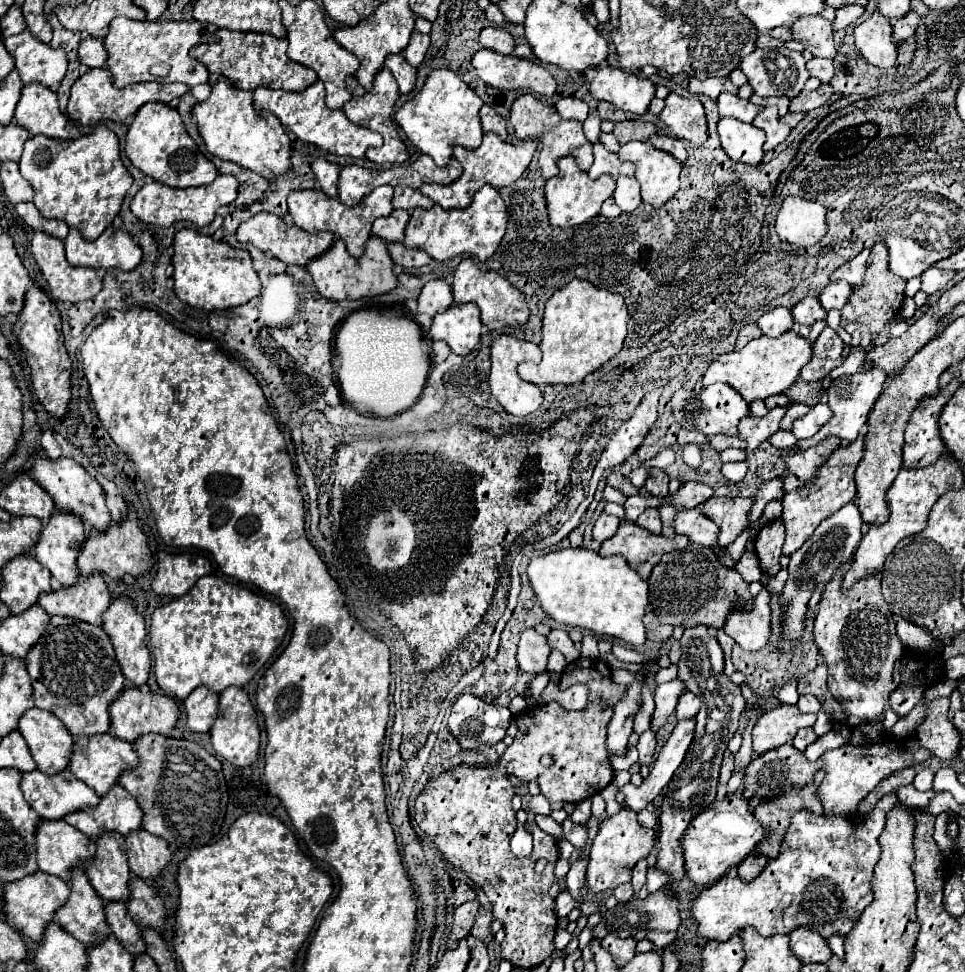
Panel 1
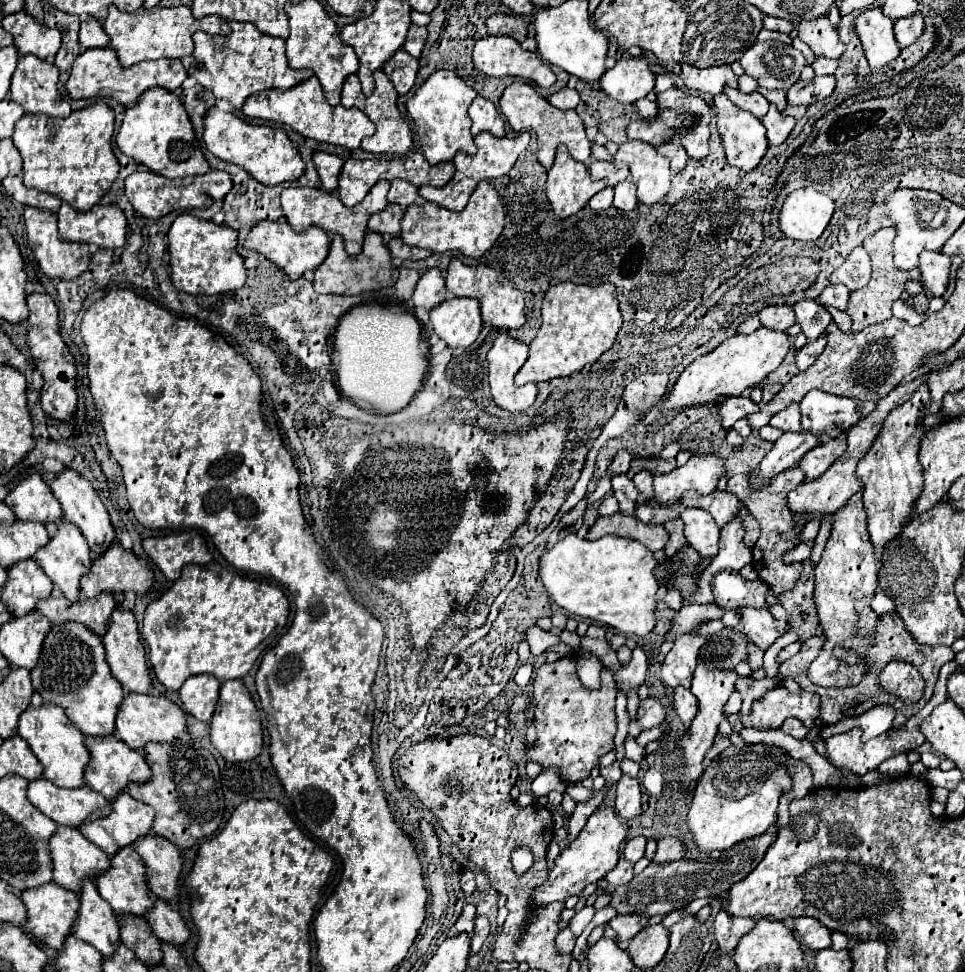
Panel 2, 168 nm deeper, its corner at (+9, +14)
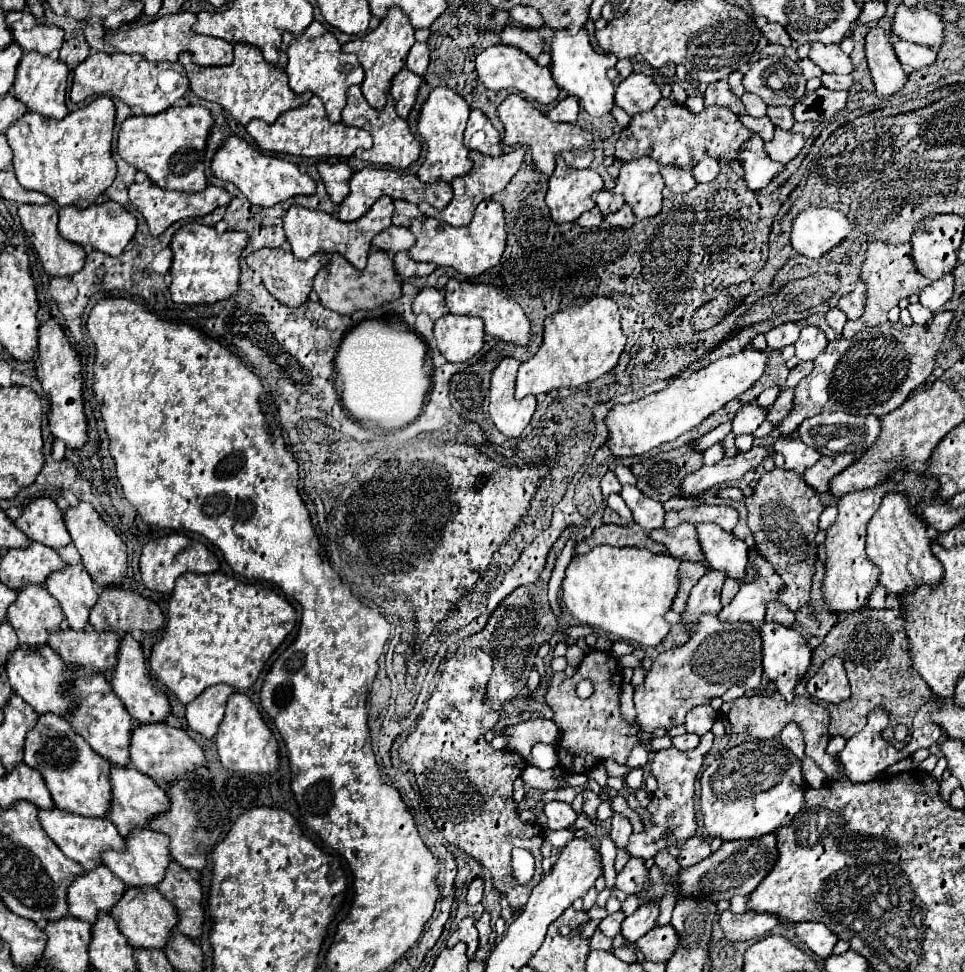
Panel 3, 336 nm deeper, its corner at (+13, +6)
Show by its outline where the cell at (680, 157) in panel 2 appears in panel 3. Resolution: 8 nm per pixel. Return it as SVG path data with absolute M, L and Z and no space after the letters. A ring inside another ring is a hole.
M668 165L668 167L662 167L660 173L662 173L664 181L666 181L666 187L672 193L688 193L696 185L696 179L692 177L692 173L688 173L688 169Z

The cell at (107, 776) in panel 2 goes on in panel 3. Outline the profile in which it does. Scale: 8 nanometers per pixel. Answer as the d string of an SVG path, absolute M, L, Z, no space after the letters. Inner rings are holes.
M112 767L110 783L112 783L114 801L112 801L112 809L108 813L108 819L116 825L116 829L120 831L120 835L124 839L130 835L132 827L148 827L150 819L168 811L168 801L170 799L166 797L164 789L158 783L154 783L150 777L142 775L140 771L132 769L132 767L126 767L126 769Z

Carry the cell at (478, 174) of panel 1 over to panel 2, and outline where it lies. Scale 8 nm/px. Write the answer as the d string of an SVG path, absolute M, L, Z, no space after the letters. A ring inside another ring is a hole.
M520 131L520 135L514 135L514 137L494 137L492 133L478 133L474 137L476 145L478 145L478 153L476 155L468 155L468 153L462 153L458 151L456 157L454 157L454 163L456 163L456 175L452 177L452 181L448 181L444 187L432 187L432 185L422 185L418 191L424 199L428 201L434 201L438 203L440 207L446 207L450 211L462 211L468 203L468 197L472 195L474 187L478 185L478 181L486 179L496 179L496 177L502 177L510 171L510 167L514 165L514 161L518 159L518 155L528 147L528 141L530 141L530 135L528 131Z

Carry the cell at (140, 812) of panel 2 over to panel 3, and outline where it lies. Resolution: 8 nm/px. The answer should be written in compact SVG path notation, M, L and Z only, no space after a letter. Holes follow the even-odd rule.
M134 829L132 835L126 839L126 851L106 851L102 855L102 861L128 887L156 887L162 881L162 877L172 861L170 841L166 835L162 835L158 831Z

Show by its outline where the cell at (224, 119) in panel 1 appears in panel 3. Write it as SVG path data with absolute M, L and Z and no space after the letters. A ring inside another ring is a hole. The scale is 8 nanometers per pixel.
M236 135L228 137L224 147L216 153L212 161L212 171L218 179L234 183L246 195L246 199L258 207L272 207L276 203L288 201L294 195L316 193L316 183L306 173L300 173L300 169L294 163L282 161L278 157L264 157L258 149L254 149L250 143Z

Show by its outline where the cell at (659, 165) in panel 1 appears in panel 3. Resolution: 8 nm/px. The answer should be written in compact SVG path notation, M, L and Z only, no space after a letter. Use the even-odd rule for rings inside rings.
M642 157L622 165L614 193L622 195L624 203L632 207L636 219L642 221L660 213L662 189L664 181L660 175L660 165L650 157Z

